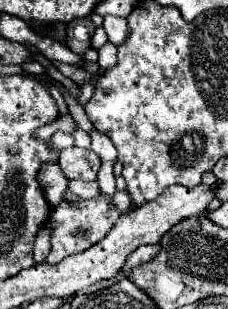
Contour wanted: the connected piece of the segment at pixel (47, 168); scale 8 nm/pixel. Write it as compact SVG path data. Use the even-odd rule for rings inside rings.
M46 162L42 164L42 168L38 170L38 182L44 188L44 194L50 202L50 206L56 206L58 202L62 202L62 194L66 192L66 176L62 176L58 162Z

